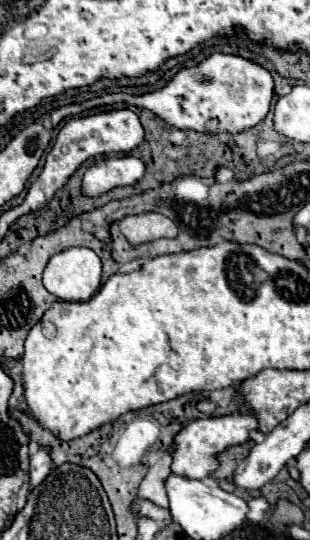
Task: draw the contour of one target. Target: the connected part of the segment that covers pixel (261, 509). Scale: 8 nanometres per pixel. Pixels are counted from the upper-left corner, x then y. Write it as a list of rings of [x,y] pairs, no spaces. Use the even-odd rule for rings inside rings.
[[[252,498],[252,500],[248,500],[248,520],[260,522],[264,518],[266,510],[268,510],[268,502],[264,498]]]

